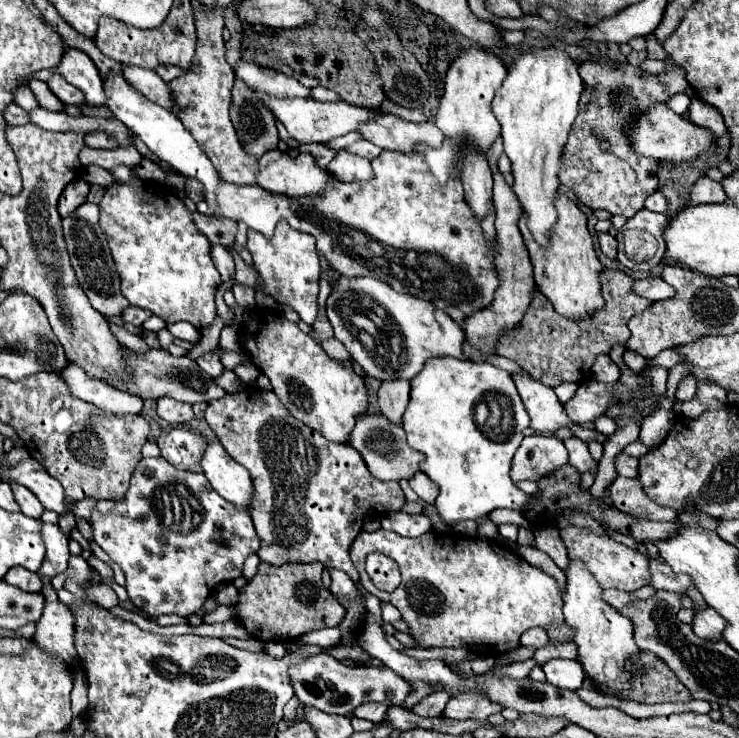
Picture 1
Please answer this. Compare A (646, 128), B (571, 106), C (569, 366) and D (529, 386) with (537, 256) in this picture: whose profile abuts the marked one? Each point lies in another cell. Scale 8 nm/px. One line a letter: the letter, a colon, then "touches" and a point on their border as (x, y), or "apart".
A: apart
B: touches (552, 227)
C: touches (572, 319)
D: apart

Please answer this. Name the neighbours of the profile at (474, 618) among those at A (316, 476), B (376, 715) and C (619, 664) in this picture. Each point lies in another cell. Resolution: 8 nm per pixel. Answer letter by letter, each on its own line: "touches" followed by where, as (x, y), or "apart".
A: touches (351, 558)
B: apart
C: touches (565, 620)

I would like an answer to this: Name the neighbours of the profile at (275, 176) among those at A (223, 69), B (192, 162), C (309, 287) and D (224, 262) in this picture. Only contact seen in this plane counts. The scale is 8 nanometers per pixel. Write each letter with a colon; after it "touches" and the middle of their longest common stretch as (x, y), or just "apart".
A: touches (256, 171)
B: apart
C: apart
D: apart

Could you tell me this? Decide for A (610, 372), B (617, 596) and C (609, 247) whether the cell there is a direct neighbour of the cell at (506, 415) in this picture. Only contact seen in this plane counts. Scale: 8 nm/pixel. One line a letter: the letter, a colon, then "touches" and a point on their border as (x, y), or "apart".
A: apart
B: apart
C: apart

